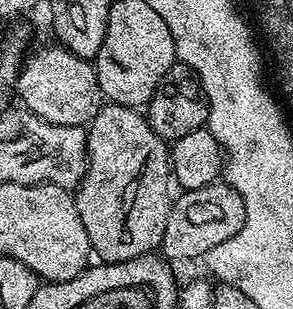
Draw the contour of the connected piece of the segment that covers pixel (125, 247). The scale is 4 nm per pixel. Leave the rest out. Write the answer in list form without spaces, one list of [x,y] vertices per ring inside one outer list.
[[[111,103],[101,104],[100,110],[88,122],[86,132],[88,135],[88,170],[84,180],[75,190],[74,196],[78,207],[78,219],[82,219],[82,227],[86,227],[86,235],[92,244],[93,254],[104,263],[129,261],[155,254],[163,246],[166,223],[170,219],[174,199],[166,199],[166,196],[154,197],[154,213],[144,215],[144,219],[140,215],[126,213],[122,205],[128,203],[126,197],[130,195],[130,209],[132,209],[132,203],[134,203],[132,197],[138,191],[140,179],[144,175],[146,159],[152,149],[152,141],[157,141],[160,136],[156,134],[154,127],[150,127],[147,116],[139,108]]]

